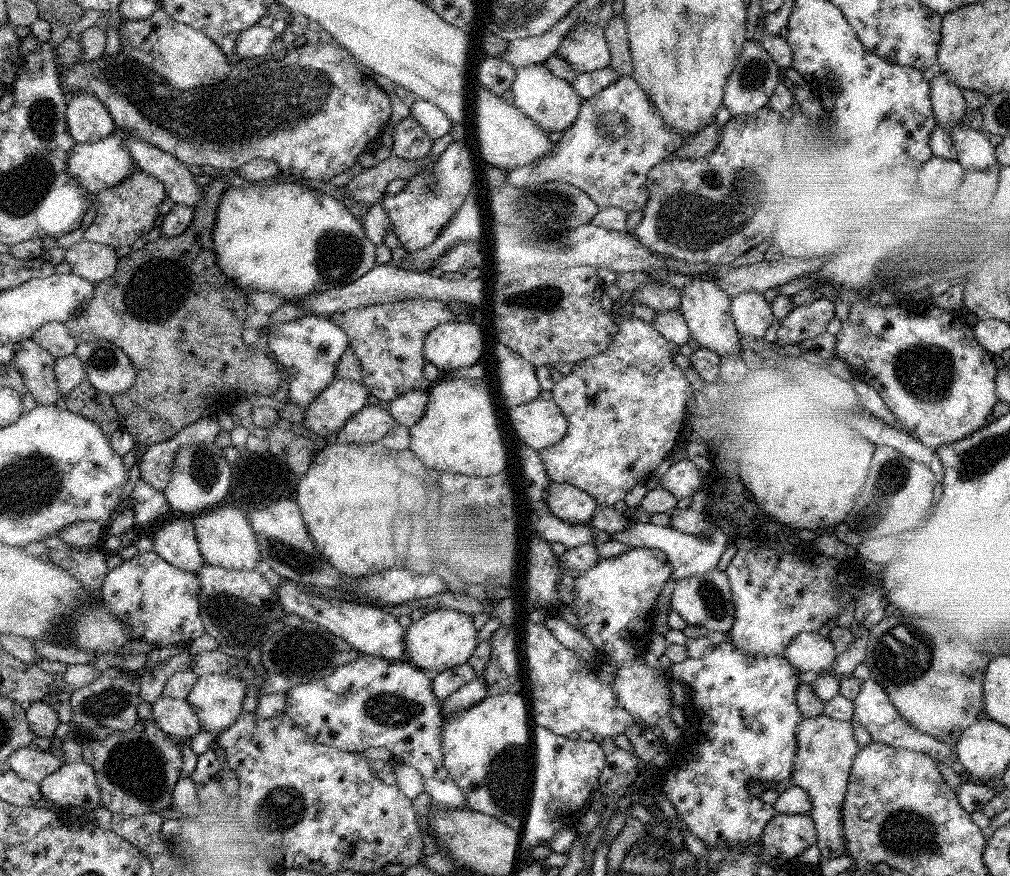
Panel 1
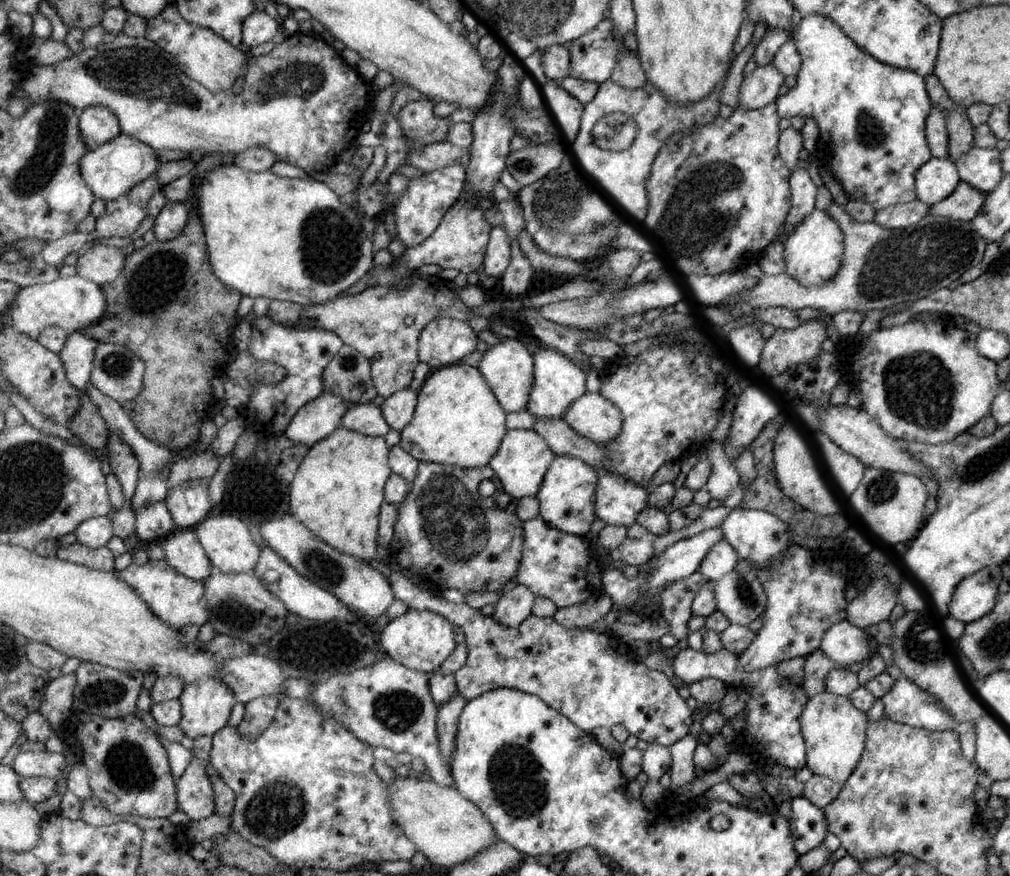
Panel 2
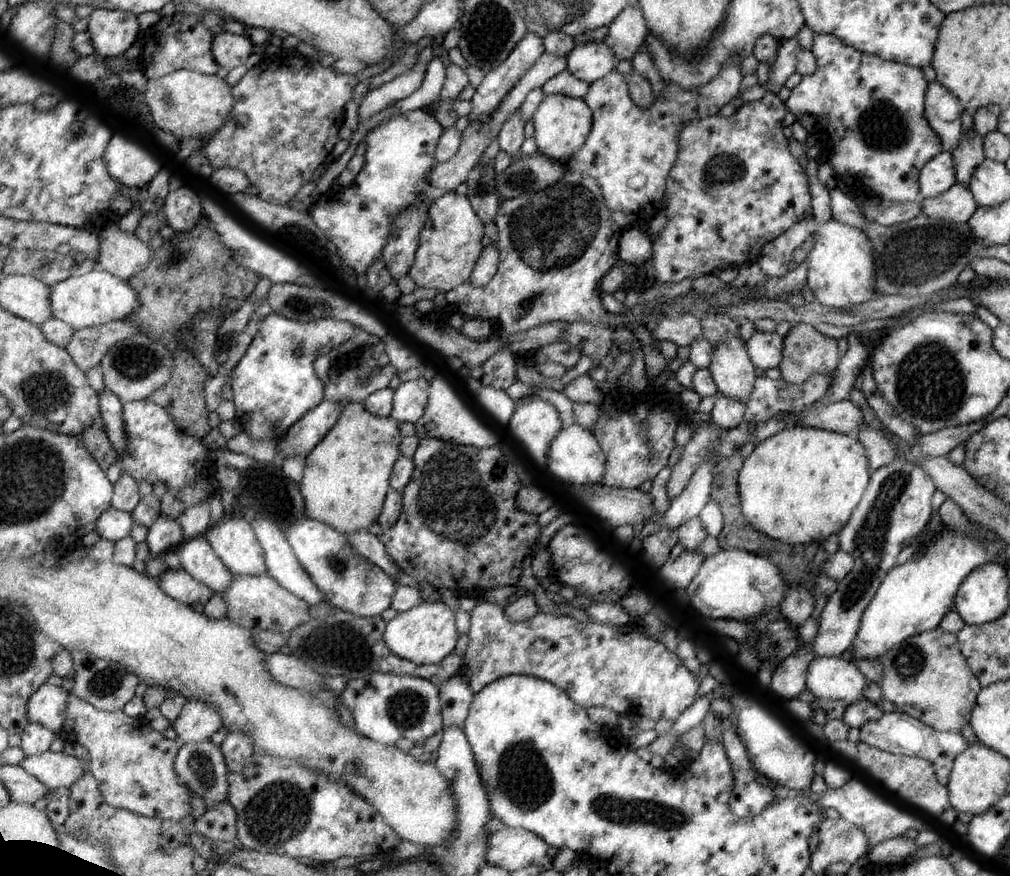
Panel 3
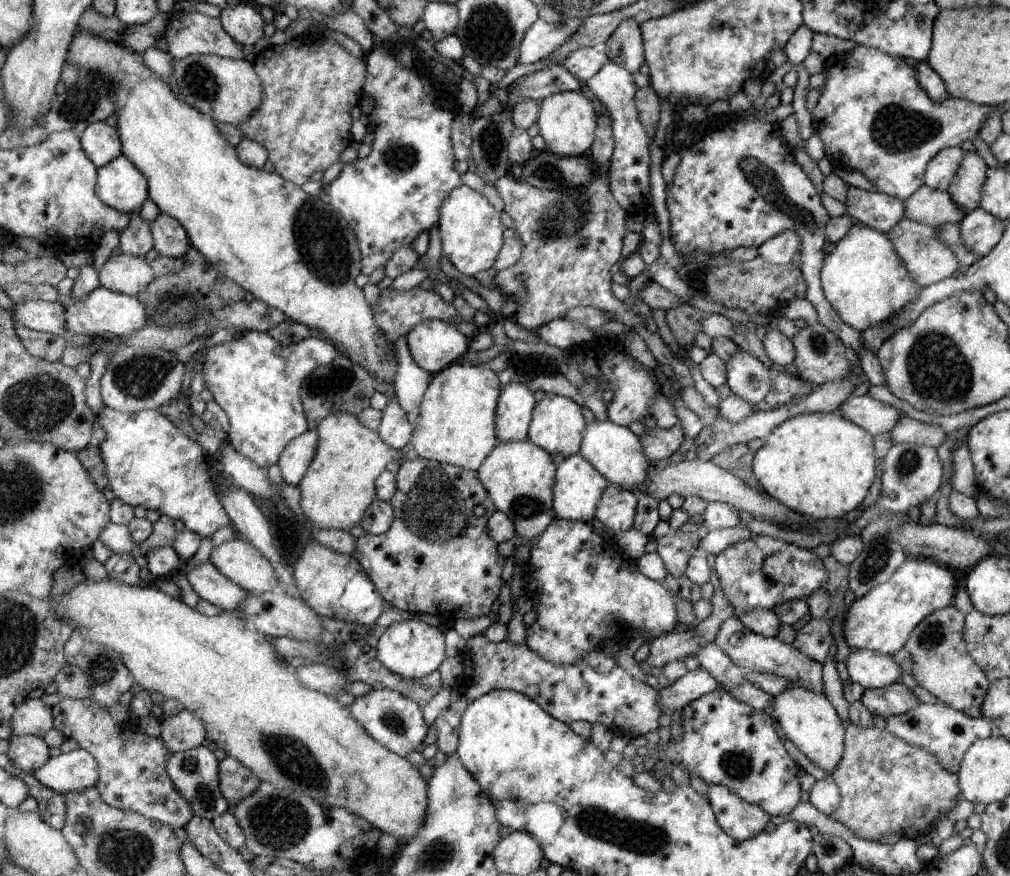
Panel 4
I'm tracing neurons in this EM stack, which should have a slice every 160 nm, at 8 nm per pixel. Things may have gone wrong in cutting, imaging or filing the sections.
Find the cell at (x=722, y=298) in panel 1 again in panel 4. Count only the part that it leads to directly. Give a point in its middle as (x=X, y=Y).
(x=747, y=378)

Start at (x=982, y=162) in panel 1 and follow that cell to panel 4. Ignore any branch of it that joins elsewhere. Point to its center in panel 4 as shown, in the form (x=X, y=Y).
(x=1001, y=191)

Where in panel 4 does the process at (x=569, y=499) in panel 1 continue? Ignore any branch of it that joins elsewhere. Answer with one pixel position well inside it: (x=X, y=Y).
(x=617, y=510)

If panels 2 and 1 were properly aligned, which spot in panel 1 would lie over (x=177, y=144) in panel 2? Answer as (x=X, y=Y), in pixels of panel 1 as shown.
(x=175, y=150)

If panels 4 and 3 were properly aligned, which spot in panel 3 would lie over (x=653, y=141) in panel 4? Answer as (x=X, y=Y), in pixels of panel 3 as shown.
(x=648, y=146)

